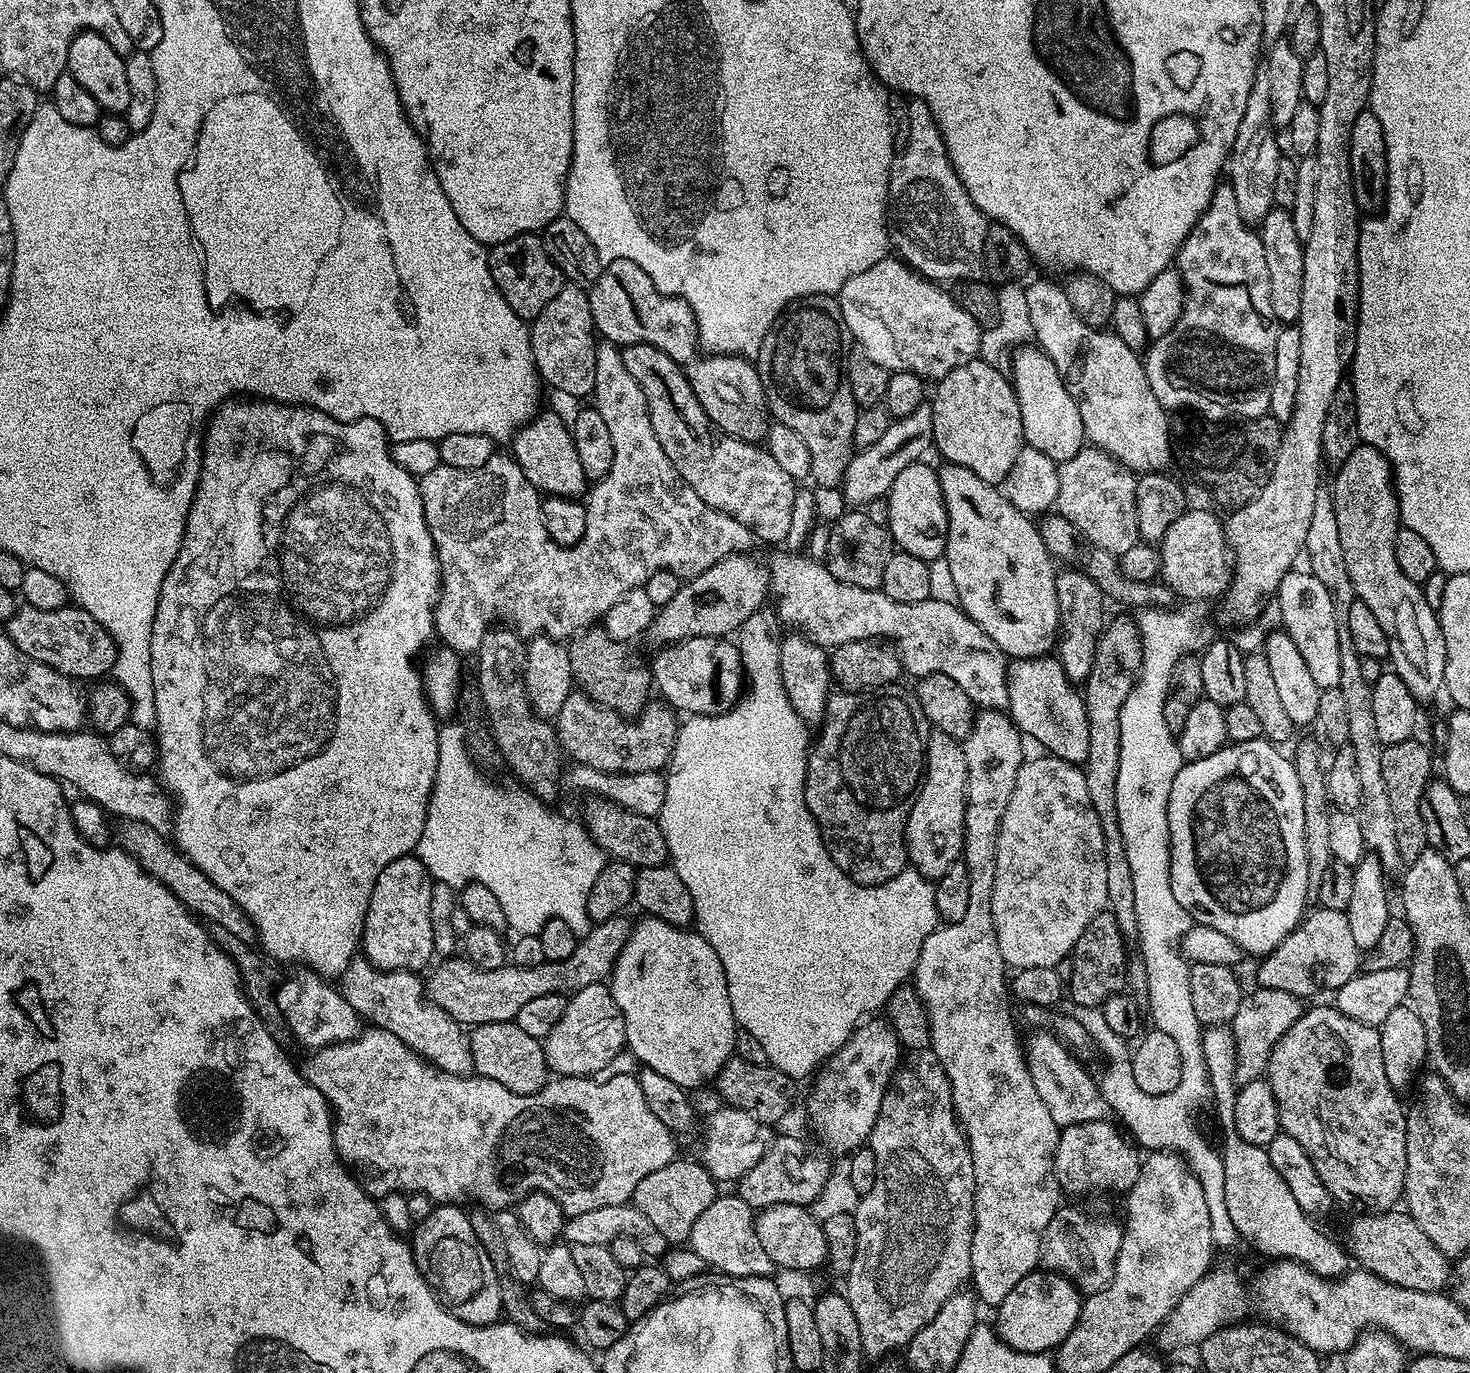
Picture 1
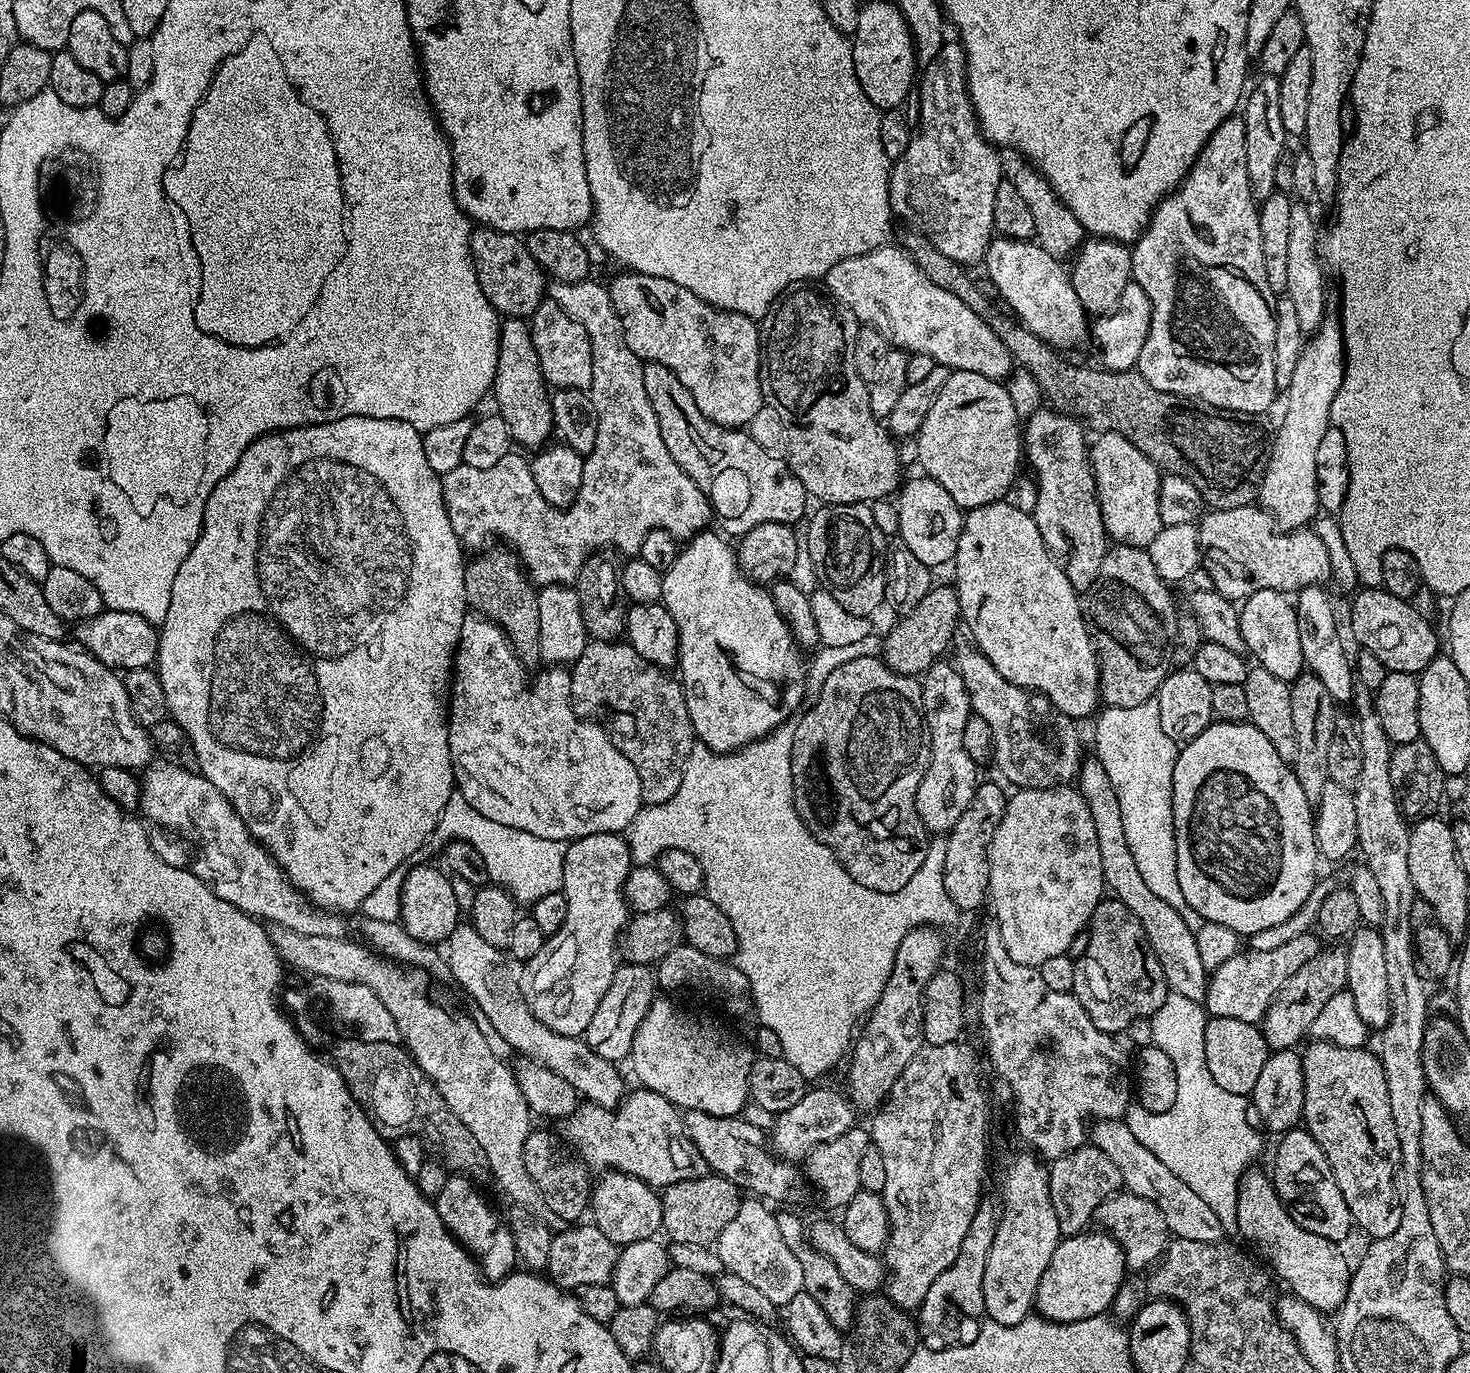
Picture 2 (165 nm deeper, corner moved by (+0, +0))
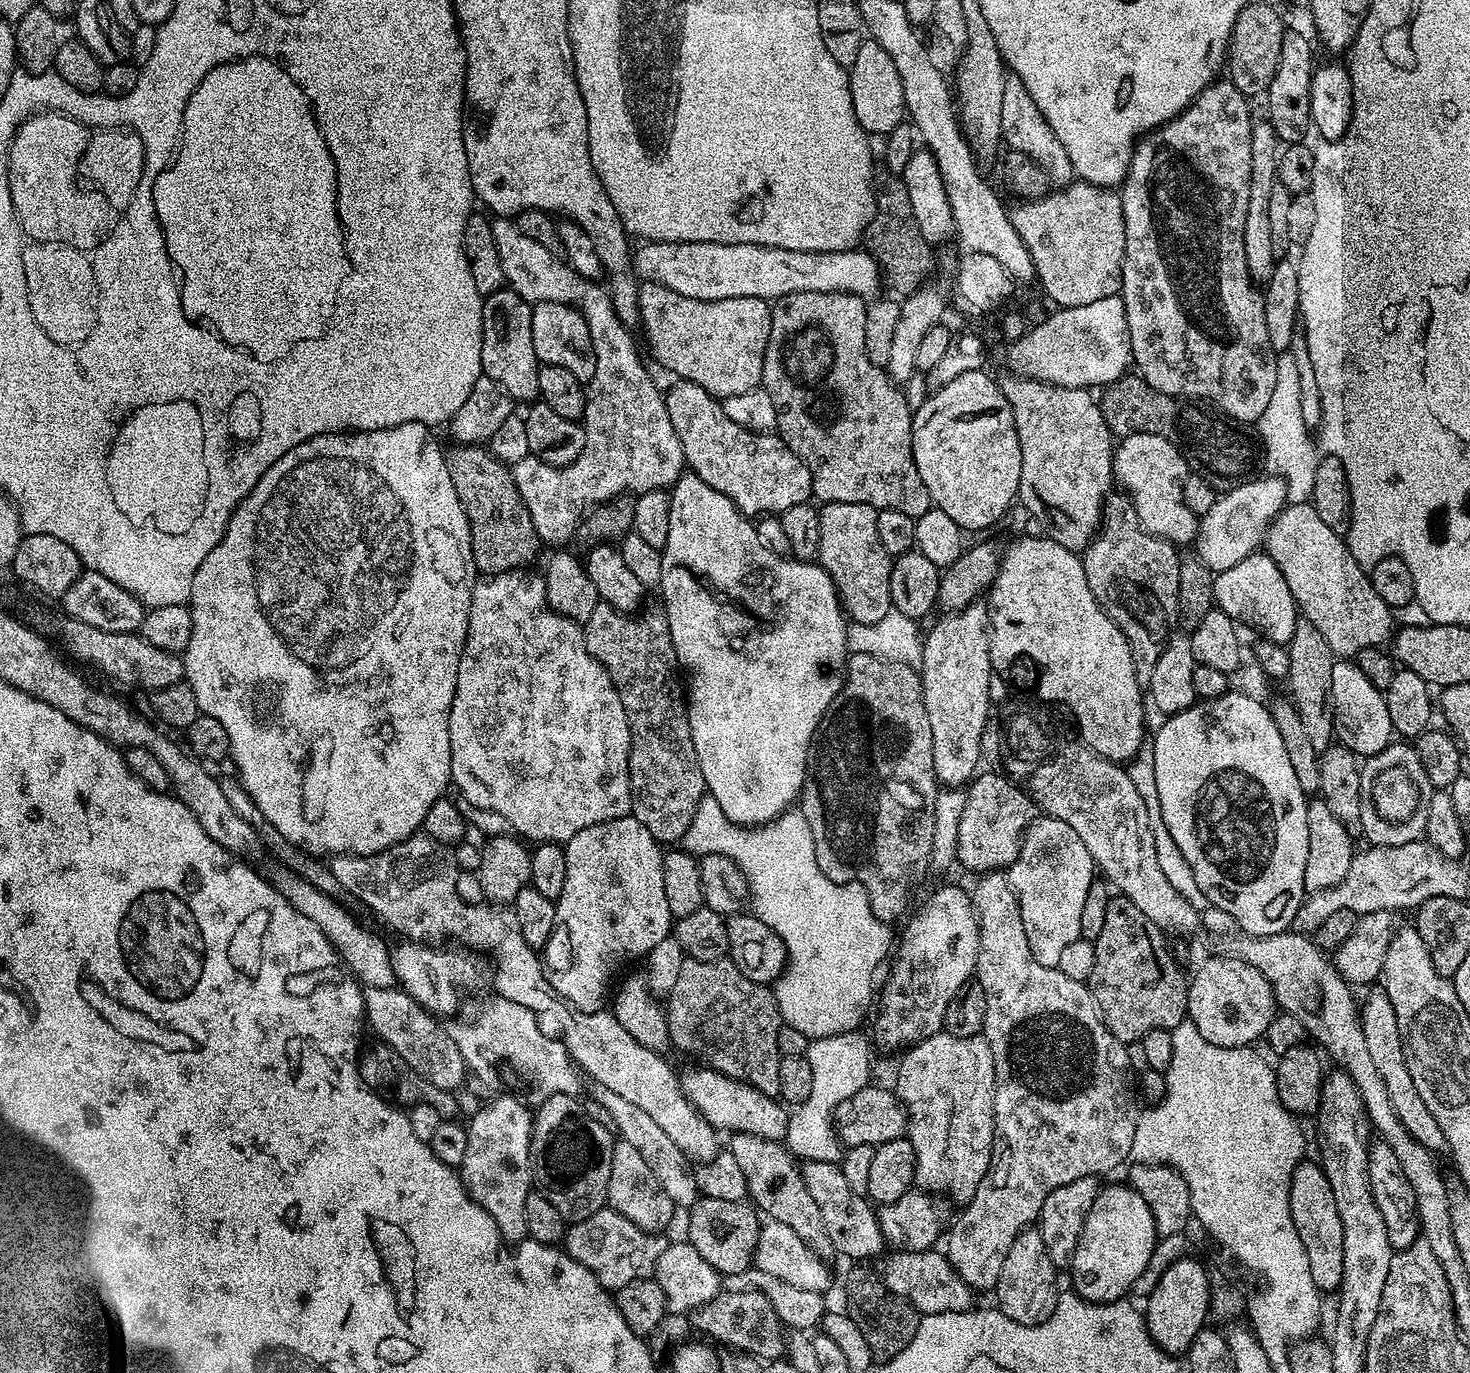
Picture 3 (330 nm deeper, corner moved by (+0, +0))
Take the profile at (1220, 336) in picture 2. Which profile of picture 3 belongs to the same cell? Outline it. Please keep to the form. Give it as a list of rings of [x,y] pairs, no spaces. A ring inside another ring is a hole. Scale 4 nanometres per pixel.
[[[1217,78],[1210,86],[1206,86],[1206,90],[1202,90],[1202,94],[1198,94],[1198,98],[1192,100],[1187,110],[1179,112],[1161,128],[1153,128],[1151,132],[1137,139],[1128,175],[1124,177],[1123,185],[1119,189],[1126,230],[1119,295],[1124,297],[1126,306],[1131,363],[1144,381],[1162,394],[1195,398],[1215,406],[1224,415],[1233,416],[1235,420],[1256,422],[1269,405],[1273,393],[1278,353],[1270,346],[1270,338],[1266,335],[1264,298],[1261,289],[1252,283],[1250,270],[1246,270],[1246,246],[1242,242],[1246,230],[1246,202],[1250,202],[1250,134],[1254,123],[1254,115],[1248,109],[1248,104],[1249,97],[1244,96],[1242,90],[1238,90],[1238,86],[1234,86],[1231,80]]]

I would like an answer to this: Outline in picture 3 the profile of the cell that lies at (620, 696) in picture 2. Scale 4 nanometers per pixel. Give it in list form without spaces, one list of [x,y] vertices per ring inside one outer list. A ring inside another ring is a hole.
[[[601,602],[598,606],[594,606],[594,614],[590,614],[590,618],[583,621],[582,627],[584,630],[586,650],[590,650],[590,654],[593,658],[610,674],[610,678],[614,682],[614,686],[622,698],[622,706],[628,715],[628,725],[630,726],[630,758],[628,759],[628,773],[630,774],[630,782],[632,783],[631,815],[636,816],[638,822],[642,822],[642,826],[646,826],[646,830],[650,830],[650,834],[654,834],[656,841],[661,845],[667,846],[667,844],[674,843],[675,840],[676,843],[683,841],[686,830],[690,826],[690,822],[698,810],[700,800],[706,794],[706,789],[704,786],[704,779],[702,778],[702,766],[698,766],[698,754],[694,750],[694,738],[690,738],[686,688],[682,683],[682,669],[676,662],[676,651],[674,650],[672,639],[670,638],[668,619],[664,617],[663,611],[648,611],[649,610],[644,610],[639,614],[629,614],[627,612],[619,612],[614,606]]]

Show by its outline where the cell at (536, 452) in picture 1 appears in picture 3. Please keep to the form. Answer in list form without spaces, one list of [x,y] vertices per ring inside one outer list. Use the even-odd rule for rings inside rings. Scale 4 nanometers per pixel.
[[[505,286],[484,297],[482,306],[482,366],[483,375],[498,382],[513,402],[532,402],[540,395],[538,374],[540,359],[534,354],[532,337],[532,304]]]

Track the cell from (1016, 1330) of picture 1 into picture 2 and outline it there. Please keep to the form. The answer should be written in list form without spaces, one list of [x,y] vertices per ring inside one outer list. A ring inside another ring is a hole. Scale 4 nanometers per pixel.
[[[1092,1231],[1065,1236],[1054,1250],[1054,1258],[1050,1258],[1050,1266],[1046,1266],[1046,1274],[1042,1274],[1036,1291],[1034,1308],[1044,1319],[1065,1324],[1103,1316],[1126,1282],[1124,1252],[1118,1242],[1105,1231]]]

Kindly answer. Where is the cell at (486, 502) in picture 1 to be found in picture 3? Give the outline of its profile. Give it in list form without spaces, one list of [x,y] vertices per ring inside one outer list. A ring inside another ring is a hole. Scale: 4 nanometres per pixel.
[[[493,219],[491,226],[494,246],[498,248],[498,258],[502,262],[502,274],[507,287],[529,302],[549,300],[559,304],[570,304],[582,314],[582,318],[586,318],[586,326],[590,326],[590,342],[594,346],[596,361],[594,378],[586,384],[588,401],[582,417],[586,446],[582,454],[578,454],[574,463],[566,465],[565,468],[550,466],[531,454],[522,458],[522,462],[511,465],[514,486],[526,510],[530,510],[534,530],[538,530],[541,541],[545,545],[564,546],[571,536],[573,539],[577,535],[581,519],[588,509],[596,507],[597,504],[604,504],[614,496],[639,494],[659,488],[671,489],[686,471],[682,442],[678,442],[674,422],[670,422],[670,414],[666,414],[664,392],[656,389],[651,374],[644,369],[644,364],[640,361],[640,352],[632,338],[633,333],[624,325],[622,318],[618,318],[609,289],[605,285],[603,288],[603,283],[587,280],[576,273],[563,259],[556,260],[557,253],[553,249],[542,246],[542,242],[533,242],[526,238],[526,234],[522,234],[522,230],[518,230],[518,226],[511,219]]]

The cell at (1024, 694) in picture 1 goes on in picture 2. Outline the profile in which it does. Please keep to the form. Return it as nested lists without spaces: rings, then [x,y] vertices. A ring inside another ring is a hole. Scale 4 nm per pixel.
[[[1090,756],[1083,761],[1081,771],[1076,777],[1076,786],[1087,806],[1090,807],[1090,816],[1097,831],[1098,850],[1101,852],[1102,872],[1107,889],[1142,922],[1151,948],[1159,958],[1169,989],[1182,994],[1184,998],[1190,998],[1191,1001],[1203,1003],[1208,992],[1209,973],[1202,966],[1202,956],[1198,951],[1195,931],[1168,902],[1158,898],[1150,890],[1150,886],[1143,881],[1142,874],[1135,865],[1134,854],[1130,853],[1130,846],[1127,845],[1122,810],[1119,809],[1117,795],[1110,786],[1109,775],[1106,774],[1100,760]]]

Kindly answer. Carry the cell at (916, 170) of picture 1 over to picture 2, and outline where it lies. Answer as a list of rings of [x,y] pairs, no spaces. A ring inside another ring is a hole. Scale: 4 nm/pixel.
[[[949,39],[934,62],[922,68],[918,76],[921,96],[921,116],[910,146],[902,158],[891,165],[888,178],[888,197],[893,217],[908,223],[909,229],[924,236],[954,262],[965,266],[979,265],[994,239],[994,194],[1002,179],[1002,156],[985,140],[976,123],[976,111],[968,97],[968,59],[959,39]]]

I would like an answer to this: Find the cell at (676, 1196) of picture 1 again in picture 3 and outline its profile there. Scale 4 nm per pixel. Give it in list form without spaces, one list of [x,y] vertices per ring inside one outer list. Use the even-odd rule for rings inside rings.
[[[706,1196],[697,1199],[687,1216],[687,1243],[692,1244],[694,1250],[698,1250],[698,1254],[702,1254],[702,1258],[706,1258],[706,1262],[710,1262],[721,1277],[742,1274],[753,1267],[762,1220],[751,1203],[742,1200],[726,1202],[722,1198]]]

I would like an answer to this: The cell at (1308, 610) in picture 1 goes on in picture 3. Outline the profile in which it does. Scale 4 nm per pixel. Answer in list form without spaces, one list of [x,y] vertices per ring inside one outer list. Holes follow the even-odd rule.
[[[1333,667],[1330,674],[1330,694],[1332,695],[1332,726],[1334,736],[1357,757],[1367,758],[1386,750],[1393,743],[1394,733],[1390,714],[1386,711],[1386,698],[1383,691],[1374,686],[1369,678],[1357,668]]]

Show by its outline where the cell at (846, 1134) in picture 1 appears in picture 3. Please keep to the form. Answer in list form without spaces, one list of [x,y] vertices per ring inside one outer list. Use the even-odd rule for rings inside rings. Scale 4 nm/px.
[[[940,888],[916,913],[914,912],[911,913],[913,916],[908,929],[901,936],[899,933],[898,943],[894,948],[894,959],[891,961],[892,969],[888,972],[884,993],[881,996],[879,993],[878,996],[876,1021],[873,1022],[872,1034],[870,1033],[871,1043],[877,1049],[880,1047],[907,1050],[912,1045],[941,1032],[946,1018],[946,1006],[950,1006],[950,998],[958,994],[964,983],[973,979],[976,970],[980,927],[972,909],[971,895],[965,889],[963,892],[960,888]]]

